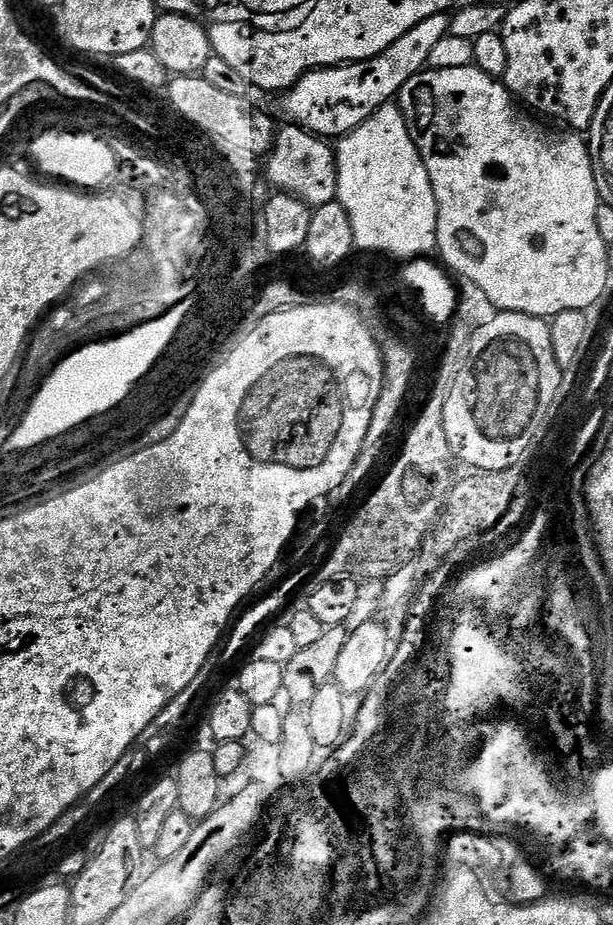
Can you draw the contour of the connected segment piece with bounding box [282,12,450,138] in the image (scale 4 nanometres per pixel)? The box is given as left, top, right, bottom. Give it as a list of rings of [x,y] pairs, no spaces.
[[[439,12],[418,22],[414,30],[382,50],[380,56],[306,73],[283,93],[287,119],[321,138],[339,138],[354,130],[382,105],[393,103],[399,97],[402,86],[428,68],[428,59],[434,46],[438,46],[438,42],[449,35],[449,21],[448,12]]]

